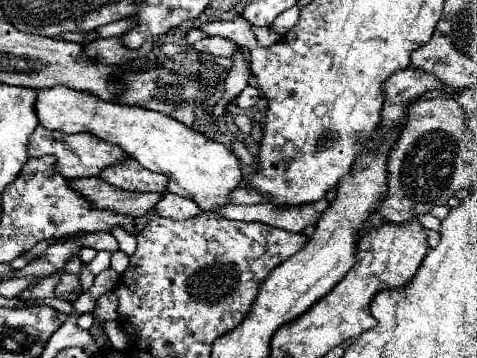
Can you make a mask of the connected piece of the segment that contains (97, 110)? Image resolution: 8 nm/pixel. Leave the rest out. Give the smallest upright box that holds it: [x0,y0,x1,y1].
[35,86,241,210]

